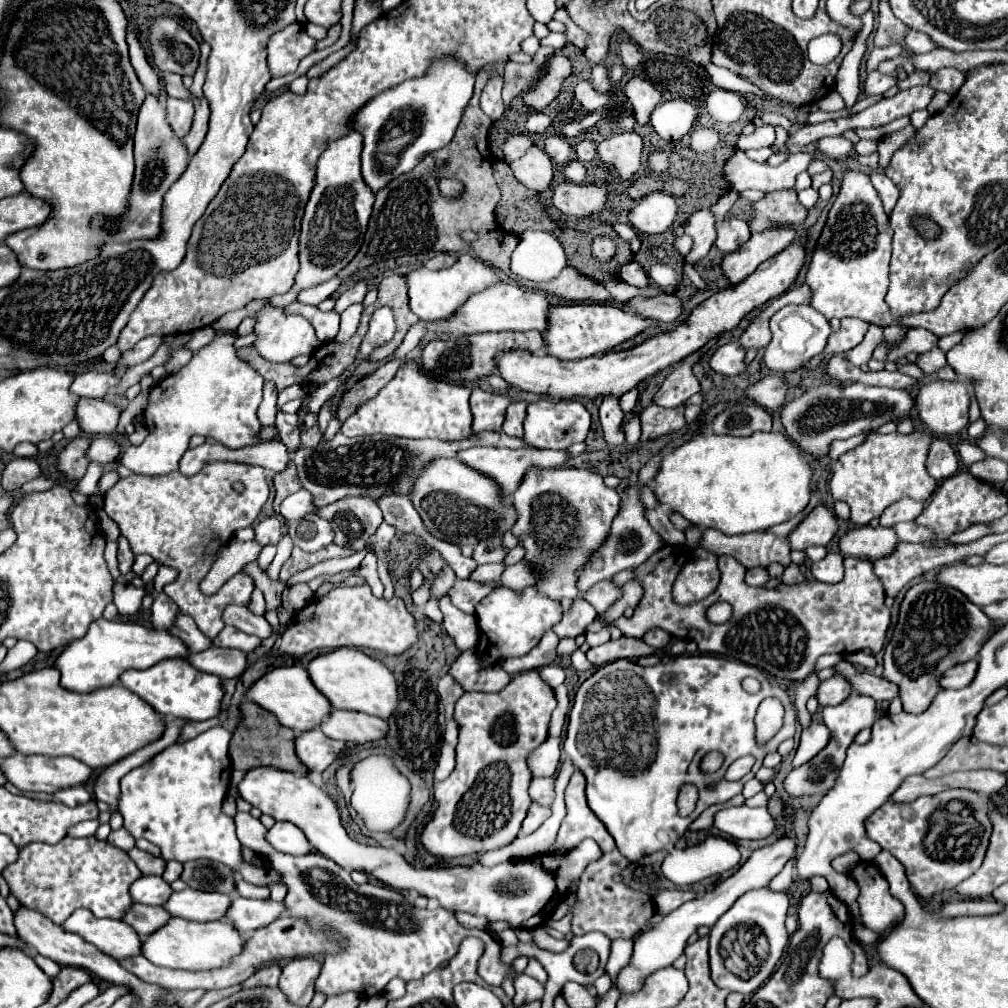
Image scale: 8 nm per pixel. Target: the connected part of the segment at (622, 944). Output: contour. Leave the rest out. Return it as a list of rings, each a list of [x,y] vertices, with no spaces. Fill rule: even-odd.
[[[613,940],[611,944],[611,954],[609,954],[609,960],[607,960],[607,966],[605,966],[605,972],[611,980],[615,980],[617,972],[629,964],[629,956],[633,952],[633,942],[631,940]]]

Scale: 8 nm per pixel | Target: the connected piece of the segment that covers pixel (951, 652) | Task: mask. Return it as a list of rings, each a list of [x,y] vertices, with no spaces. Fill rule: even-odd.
[[[935,580],[911,586],[901,602],[897,626],[885,646],[883,678],[901,688],[899,698],[905,712],[923,712],[939,692],[941,674],[961,662],[973,660],[991,632],[991,618],[983,614],[963,592],[945,588]]]

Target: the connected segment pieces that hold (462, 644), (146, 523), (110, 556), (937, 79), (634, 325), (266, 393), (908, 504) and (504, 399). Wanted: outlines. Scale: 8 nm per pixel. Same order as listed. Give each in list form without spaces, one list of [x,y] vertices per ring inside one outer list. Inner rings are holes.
[[[449,596],[439,598],[439,608],[443,612],[443,628],[453,638],[459,652],[465,652],[475,646],[475,636],[479,634],[475,616],[469,616],[453,606]]]
[[[209,462],[197,476],[191,476],[191,478],[183,476],[179,471],[171,472],[168,476],[151,476],[149,478],[149,476],[131,474],[129,478],[121,478],[103,496],[103,510],[109,514],[111,520],[117,522],[121,534],[129,540],[133,554],[151,554],[155,558],[155,562],[159,562],[163,566],[173,566],[179,570],[177,580],[171,582],[169,586],[165,586],[163,590],[171,596],[171,600],[179,606],[179,610],[183,614],[189,614],[195,620],[195,624],[199,626],[199,630],[213,640],[225,626],[221,620],[221,612],[223,612],[225,604],[247,604],[255,586],[247,574],[239,572],[229,582],[225,582],[217,594],[205,596],[199,590],[199,582],[209,572],[209,568],[215,560],[215,554],[229,542],[233,532],[237,532],[239,528],[247,528],[257,520],[261,506],[267,502],[267,498],[269,498],[269,484],[267,484],[265,470],[261,466],[239,464],[239,462]],[[235,482],[243,484],[243,492],[233,490]]]
[[[107,542],[105,546],[105,562],[107,562],[107,568],[111,572],[111,576],[117,580],[121,574],[117,570],[117,542]]]
[[[943,68],[943,70],[937,70],[935,74],[931,74],[929,86],[931,86],[933,90],[943,90],[943,92],[955,96],[957,90],[961,88],[963,80],[965,80],[965,78],[963,78],[961,72],[957,72],[955,68]]]
[[[565,304],[549,308],[549,330],[545,336],[547,354],[559,360],[581,360],[599,352],[607,352],[613,346],[633,338],[641,330],[649,328],[653,320],[645,320],[629,310],[611,304]]]
[[[265,382],[265,390],[263,390],[263,402],[259,406],[257,412],[259,420],[263,426],[275,426],[277,416],[277,390],[271,382]]]
[[[901,498],[901,500],[897,500],[897,504],[891,504],[889,508],[885,508],[879,522],[881,522],[881,526],[893,526],[897,522],[911,522],[921,514],[921,510],[923,510],[921,502]]]
[[[473,388],[471,392],[471,412],[473,412],[473,432],[483,430],[501,430],[505,410],[511,404],[509,396],[497,392],[485,392],[481,388]]]

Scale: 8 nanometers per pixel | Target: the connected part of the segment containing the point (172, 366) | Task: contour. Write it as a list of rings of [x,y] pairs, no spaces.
[[[183,348],[173,350],[171,356],[169,356],[169,360],[165,362],[165,370],[167,370],[167,374],[173,374],[173,372],[181,370],[181,368],[191,360],[191,356],[193,356],[193,354],[191,354],[189,350],[183,350]]]

